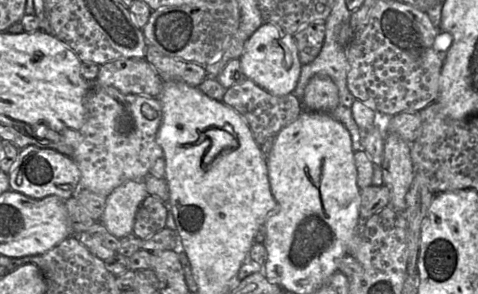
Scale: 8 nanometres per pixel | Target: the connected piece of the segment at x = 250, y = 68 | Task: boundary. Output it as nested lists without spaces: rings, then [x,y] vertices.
[[[263,23],[247,40],[239,58],[245,77],[276,96],[294,92],[302,68],[297,45],[290,35],[272,23]]]

